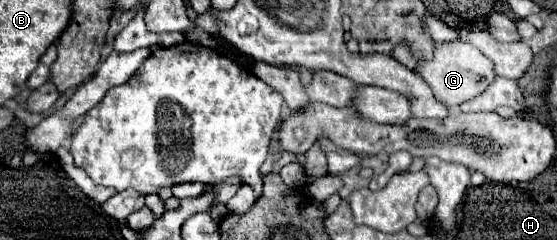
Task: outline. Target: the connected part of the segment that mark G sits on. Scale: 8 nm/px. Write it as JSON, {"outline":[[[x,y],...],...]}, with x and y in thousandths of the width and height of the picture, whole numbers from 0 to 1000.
{"outline":[[[838,171],[785,188],[781,238],[774,254],[752,254],[749,304],[774,354],[781,404],[803,446],[820,446],[831,421],[849,413],[853,396],[867,388],[892,321],[885,288],[885,254],[878,254],[860,204],[853,204]]]}

